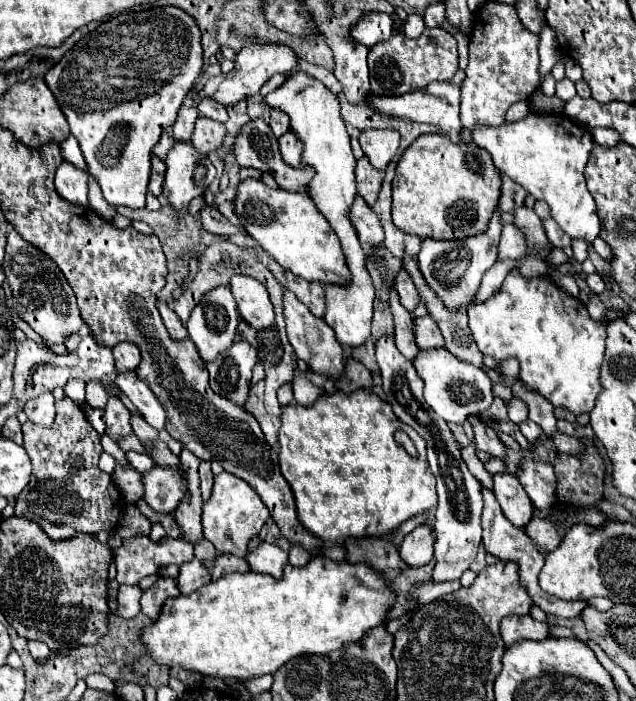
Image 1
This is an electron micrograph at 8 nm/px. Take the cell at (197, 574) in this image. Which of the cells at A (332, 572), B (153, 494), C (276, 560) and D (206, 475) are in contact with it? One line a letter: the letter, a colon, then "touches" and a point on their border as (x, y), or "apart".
A: touches (196, 590)
B: apart
C: apart
D: apart

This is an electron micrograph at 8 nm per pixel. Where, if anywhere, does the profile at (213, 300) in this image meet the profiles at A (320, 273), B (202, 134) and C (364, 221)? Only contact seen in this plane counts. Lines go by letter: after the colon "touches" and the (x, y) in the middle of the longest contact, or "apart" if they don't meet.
A: apart
B: apart
C: apart

